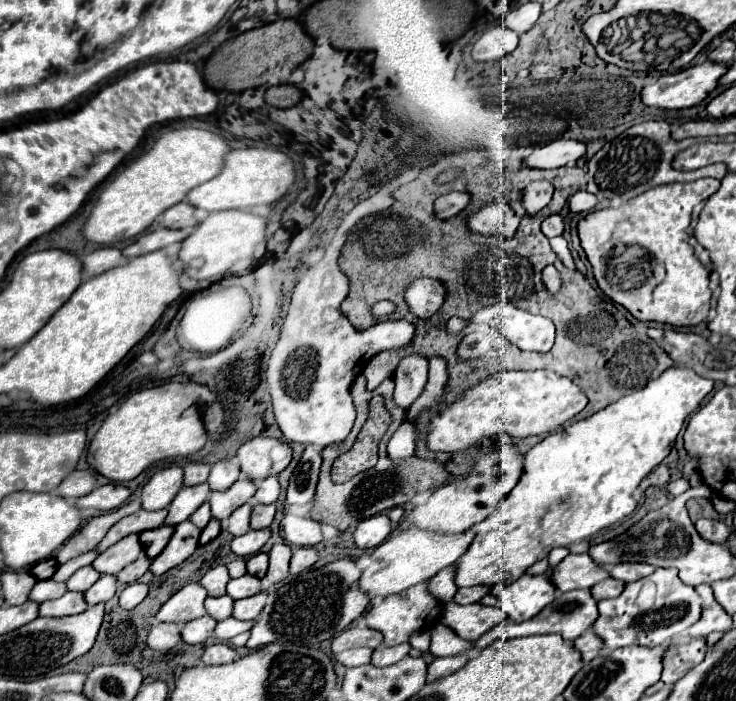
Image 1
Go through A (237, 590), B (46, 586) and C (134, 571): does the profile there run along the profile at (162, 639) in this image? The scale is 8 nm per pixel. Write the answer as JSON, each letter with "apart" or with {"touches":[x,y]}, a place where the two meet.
{"A":"apart","B":"apart","C":"apart"}

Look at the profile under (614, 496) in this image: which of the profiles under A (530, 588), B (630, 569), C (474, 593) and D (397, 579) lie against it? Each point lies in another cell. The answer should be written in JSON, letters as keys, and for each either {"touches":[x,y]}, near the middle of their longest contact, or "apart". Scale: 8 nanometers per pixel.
{"A":{"touches":[508,583]},"B":"apart","C":{"touches":[475,585]},"D":{"touches":[468,546]}}

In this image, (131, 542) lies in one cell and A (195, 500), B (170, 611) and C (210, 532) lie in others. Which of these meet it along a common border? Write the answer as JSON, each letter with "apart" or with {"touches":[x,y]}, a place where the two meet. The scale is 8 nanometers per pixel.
{"A":"apart","B":"apart","C":"apart"}

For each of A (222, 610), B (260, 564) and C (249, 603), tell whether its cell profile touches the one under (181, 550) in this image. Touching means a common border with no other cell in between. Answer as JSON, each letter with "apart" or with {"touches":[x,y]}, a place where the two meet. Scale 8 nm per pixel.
{"A":"apart","B":"apart","C":"apart"}

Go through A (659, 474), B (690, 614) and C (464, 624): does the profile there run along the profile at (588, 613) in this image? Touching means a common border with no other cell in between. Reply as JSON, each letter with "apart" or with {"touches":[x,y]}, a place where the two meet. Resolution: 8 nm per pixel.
{"A":"apart","B":{"touches":[597,615]},"C":{"touches":[487,632]}}

